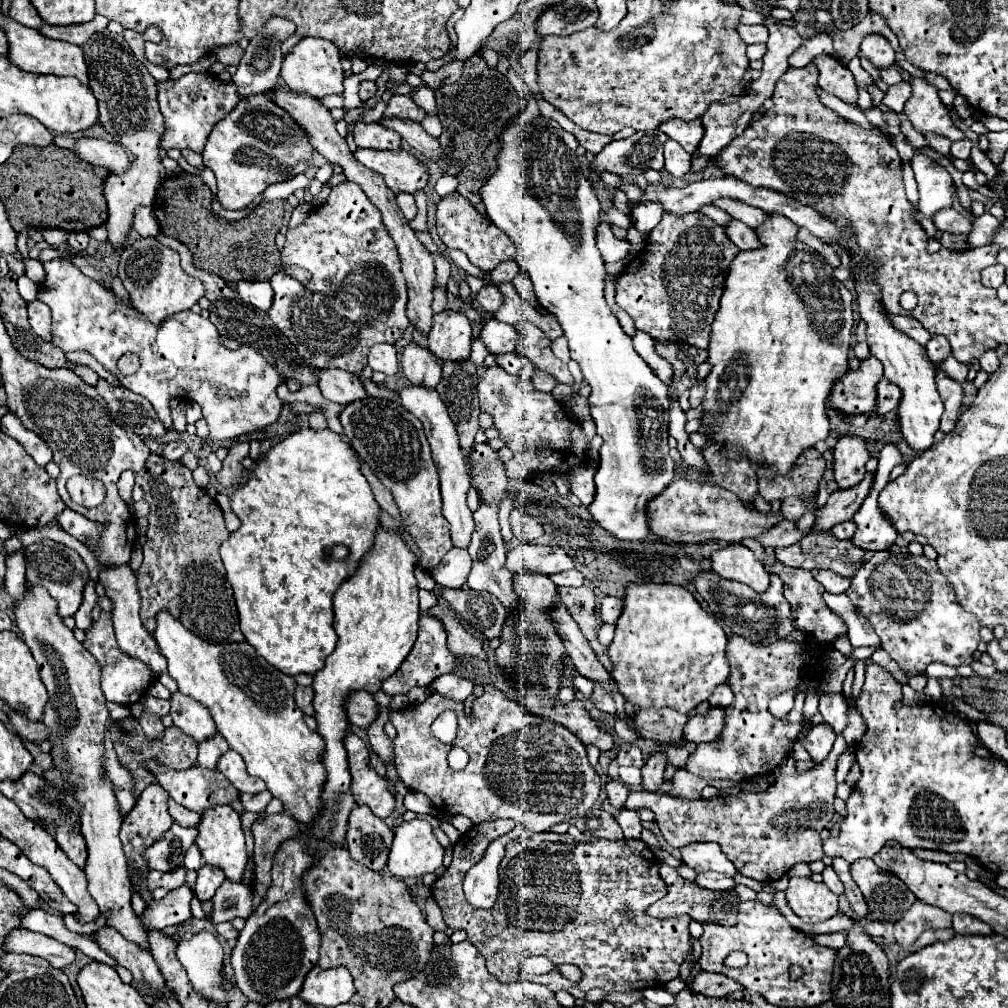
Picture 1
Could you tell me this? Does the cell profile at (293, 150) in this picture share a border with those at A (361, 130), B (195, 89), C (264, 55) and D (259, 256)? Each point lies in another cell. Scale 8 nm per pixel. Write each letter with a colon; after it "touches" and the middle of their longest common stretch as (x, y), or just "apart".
A: apart
B: touches (217, 123)
C: touches (253, 94)
D: touches (201, 179)

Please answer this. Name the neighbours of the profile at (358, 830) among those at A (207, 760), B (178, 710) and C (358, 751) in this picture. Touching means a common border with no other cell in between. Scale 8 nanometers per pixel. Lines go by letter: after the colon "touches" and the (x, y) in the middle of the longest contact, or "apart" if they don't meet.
A: apart
B: apart
C: touches (371, 811)

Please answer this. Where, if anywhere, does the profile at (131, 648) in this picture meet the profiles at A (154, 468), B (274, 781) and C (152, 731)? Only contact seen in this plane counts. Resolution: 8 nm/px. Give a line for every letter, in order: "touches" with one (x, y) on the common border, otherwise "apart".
A: touches (141, 604)
B: touches (158, 651)
C: apart

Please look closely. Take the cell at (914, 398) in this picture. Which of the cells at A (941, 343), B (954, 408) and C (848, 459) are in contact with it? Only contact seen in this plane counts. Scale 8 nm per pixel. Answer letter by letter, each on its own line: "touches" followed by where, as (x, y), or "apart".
A: touches (928, 357)
B: touches (940, 398)
C: apart

